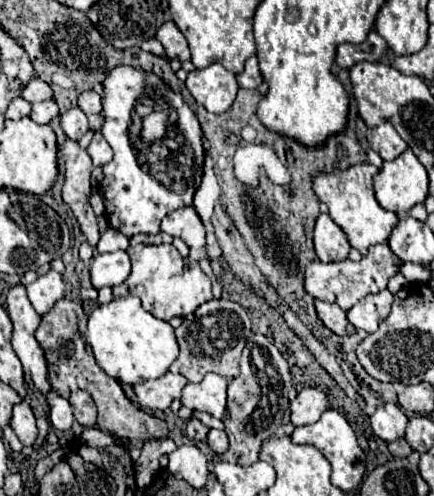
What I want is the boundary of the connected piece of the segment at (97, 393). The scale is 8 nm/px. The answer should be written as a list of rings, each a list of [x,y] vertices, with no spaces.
[[[91,353],[85,355],[85,357],[79,361],[75,373],[77,373],[77,375],[73,376],[77,377],[77,386],[87,391],[87,393],[91,393],[91,397],[93,397],[95,403],[97,403],[97,409],[99,409],[97,427],[99,427],[101,431],[107,431],[107,433],[117,435],[117,437],[121,439],[130,439],[139,443],[168,436],[167,423],[165,423],[163,419],[157,419],[157,417],[145,413],[145,411],[141,411],[139,407],[135,407],[135,405],[127,399],[127,395],[123,393],[121,385],[119,385],[113,377],[109,377],[105,371],[99,369],[94,355],[91,355]]]

